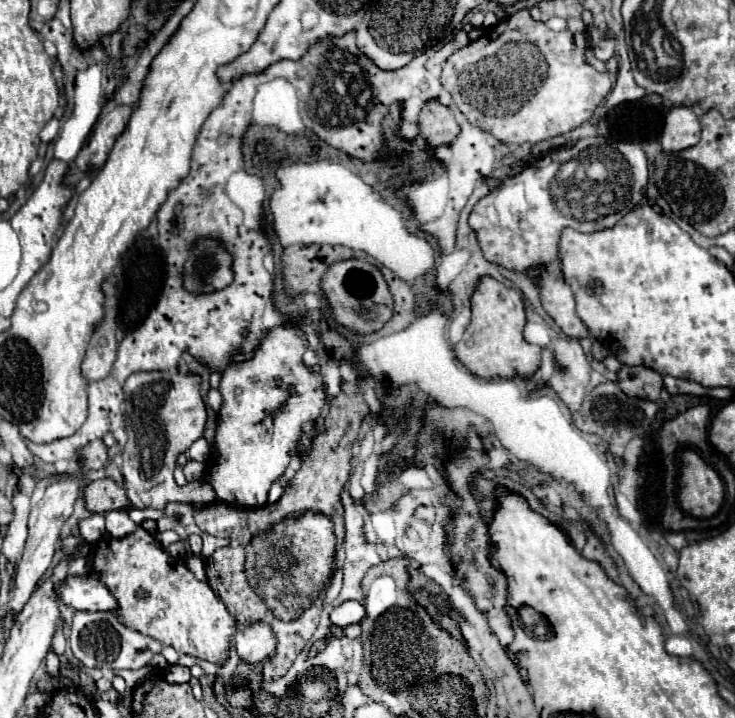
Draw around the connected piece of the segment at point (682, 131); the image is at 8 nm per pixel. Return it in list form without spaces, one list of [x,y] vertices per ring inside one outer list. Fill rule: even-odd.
[[[678,106],[666,116],[660,144],[666,152],[680,152],[696,146],[700,140],[700,122],[692,108]]]

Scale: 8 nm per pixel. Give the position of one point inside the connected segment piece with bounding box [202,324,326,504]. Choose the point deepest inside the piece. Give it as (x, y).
(259, 427)

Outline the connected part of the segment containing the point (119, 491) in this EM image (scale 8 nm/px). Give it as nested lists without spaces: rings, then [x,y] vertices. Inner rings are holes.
[[[112,478],[94,480],[90,486],[86,486],[84,498],[88,510],[102,512],[102,514],[110,510],[124,510],[128,506],[128,496],[124,488],[120,488],[118,482]]]

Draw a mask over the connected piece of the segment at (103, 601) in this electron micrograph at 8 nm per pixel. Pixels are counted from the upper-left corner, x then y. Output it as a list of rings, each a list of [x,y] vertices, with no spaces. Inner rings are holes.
[[[66,576],[54,586],[60,604],[76,610],[116,610],[116,600],[96,576]]]

